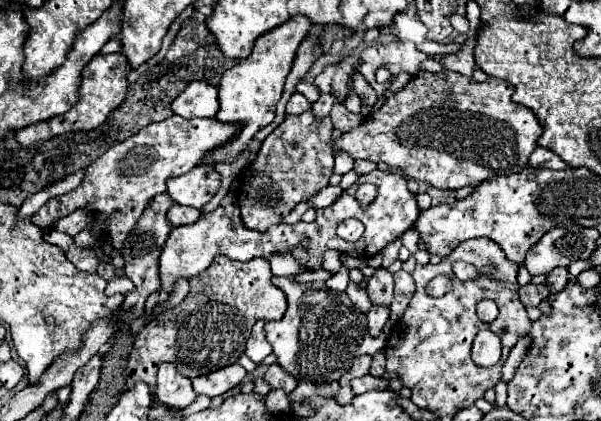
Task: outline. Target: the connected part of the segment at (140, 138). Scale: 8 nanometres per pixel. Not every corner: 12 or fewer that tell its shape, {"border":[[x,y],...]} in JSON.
{"border":[[171,116],[115,144],[79,188],[31,220],[91,204],[121,250],[169,176],[237,138],[237,124]]}

